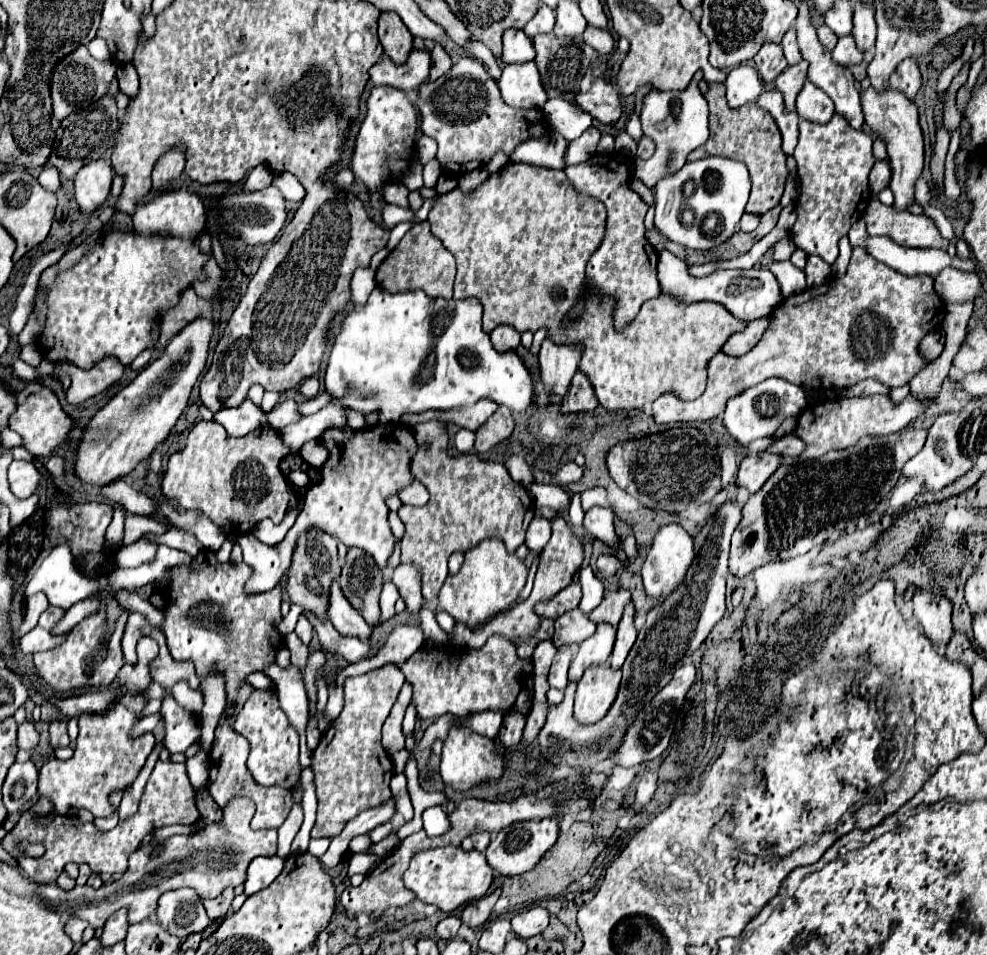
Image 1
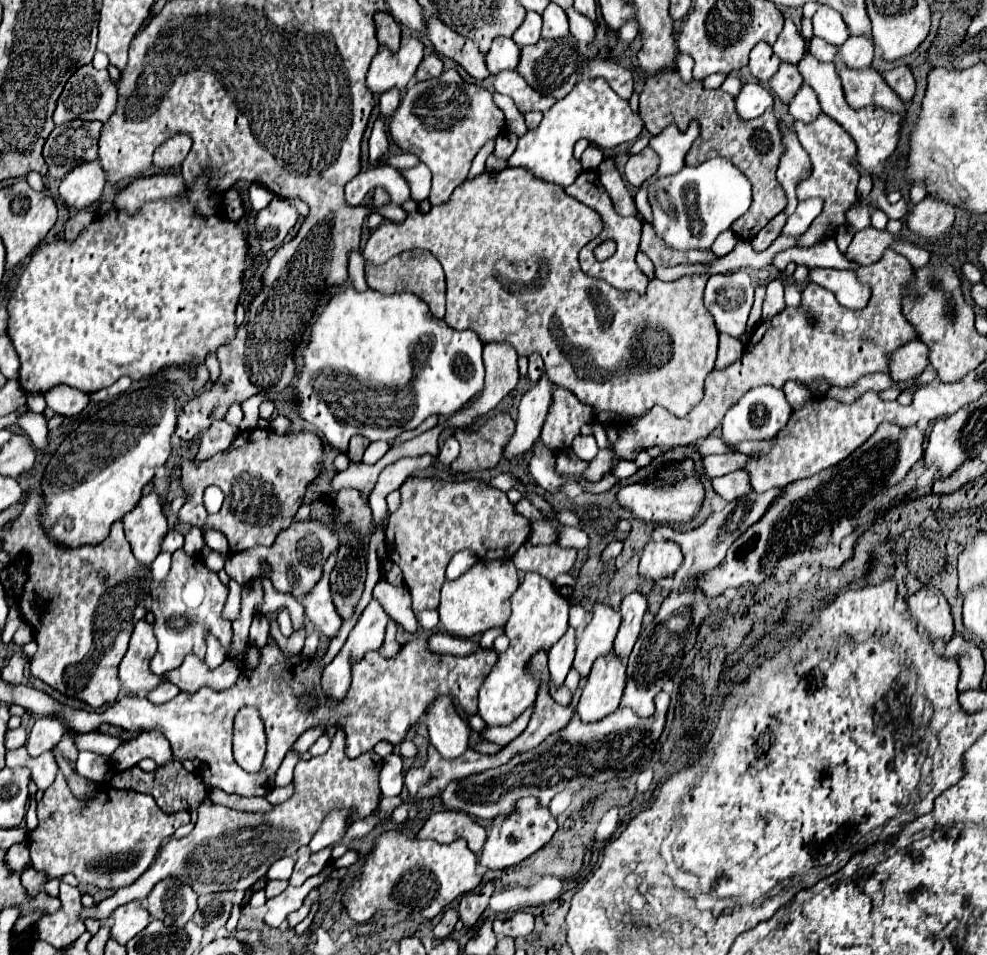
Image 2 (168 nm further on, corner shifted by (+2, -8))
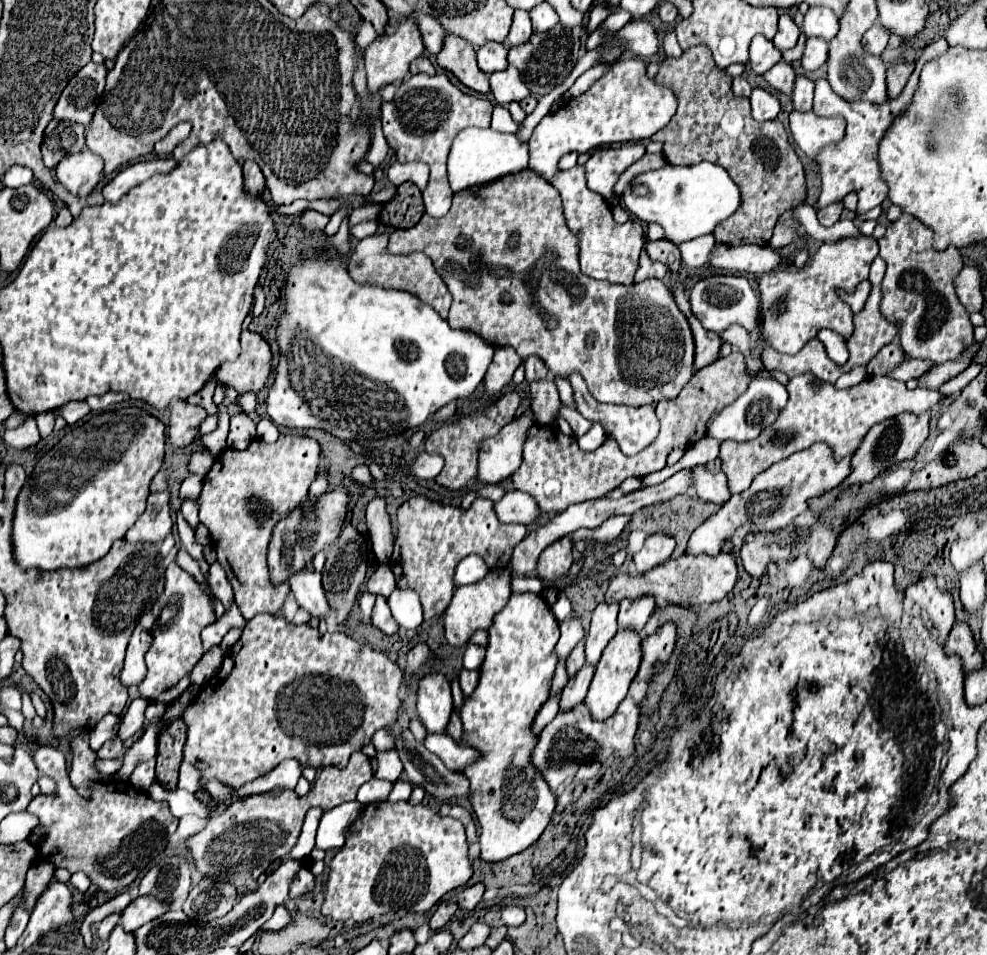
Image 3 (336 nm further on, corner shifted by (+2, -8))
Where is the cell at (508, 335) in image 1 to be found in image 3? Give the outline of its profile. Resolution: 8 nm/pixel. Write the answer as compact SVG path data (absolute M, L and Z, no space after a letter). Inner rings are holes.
M494 347L494 359L484 377L484 395L494 397L512 381L516 367L522 363L512 347Z

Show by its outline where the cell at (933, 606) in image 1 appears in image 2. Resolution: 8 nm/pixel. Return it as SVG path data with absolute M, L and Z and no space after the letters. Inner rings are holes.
M924 587L922 591L912 595L912 613L916 615L918 623L930 633L934 639L942 639L944 643L954 633L954 621L950 615L950 605L946 597L938 589Z

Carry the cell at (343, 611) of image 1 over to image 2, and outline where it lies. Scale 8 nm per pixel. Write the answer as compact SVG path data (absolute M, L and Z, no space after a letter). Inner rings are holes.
M324 575L316 587L308 595L302 597L302 607L308 615L308 619L314 623L314 627L324 633L326 637L336 637L338 629L342 625L340 615L336 615L336 607L330 597L330 585L328 585L328 575ZM316 595L320 595L316 599Z

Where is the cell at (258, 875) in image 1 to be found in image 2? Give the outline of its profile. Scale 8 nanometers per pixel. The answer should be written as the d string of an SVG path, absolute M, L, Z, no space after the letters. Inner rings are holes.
M284 857L284 859L276 861L276 863L268 869L266 877L268 877L268 879L288 879L288 877L292 875L294 863L296 863L294 857Z

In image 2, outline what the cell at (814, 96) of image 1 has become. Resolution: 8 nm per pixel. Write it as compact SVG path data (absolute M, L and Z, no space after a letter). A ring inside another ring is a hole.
M806 83L798 89L798 93L794 95L794 99L790 101L790 115L798 121L810 123L814 121L818 115L822 113L820 103L816 99L816 93L812 91L812 87L808 87Z

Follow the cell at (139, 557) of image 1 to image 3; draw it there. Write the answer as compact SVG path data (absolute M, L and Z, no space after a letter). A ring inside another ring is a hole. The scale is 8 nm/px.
M160 491L148 497L146 511L138 517L138 521L128 529L126 541L128 543L152 543L160 545L168 533L172 531L170 507L168 507L170 491Z

